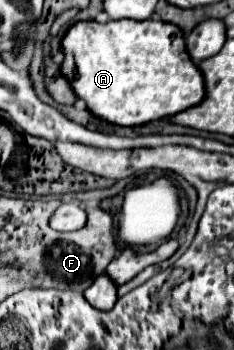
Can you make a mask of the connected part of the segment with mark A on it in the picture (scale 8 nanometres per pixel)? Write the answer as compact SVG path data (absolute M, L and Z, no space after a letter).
M94 20L78 22L66 32L62 50L66 54L62 62L62 74L70 80L76 96L86 100L92 114L112 124L138 126L168 118L182 110L198 106L206 94L202 72L186 52L186 38L182 30L164 20L112 20L106 24Z

